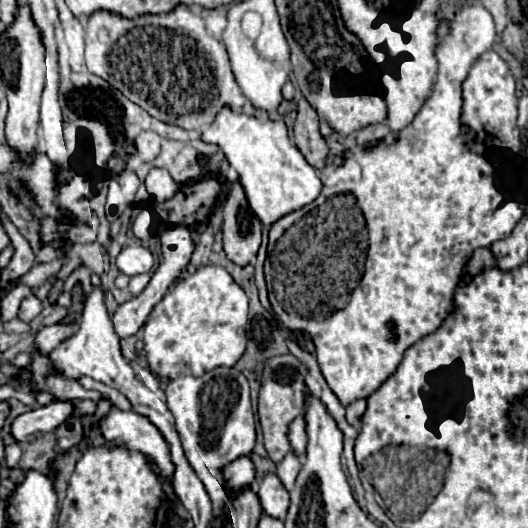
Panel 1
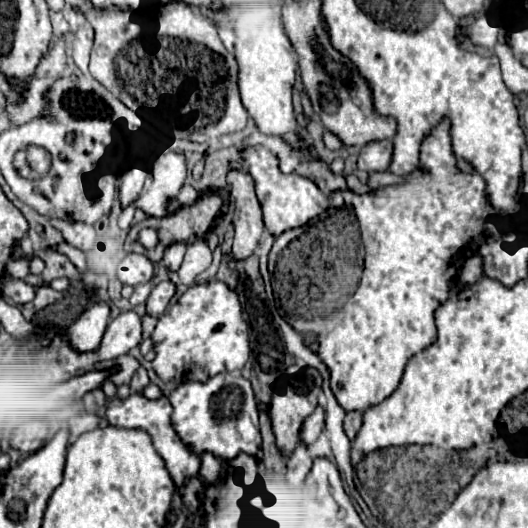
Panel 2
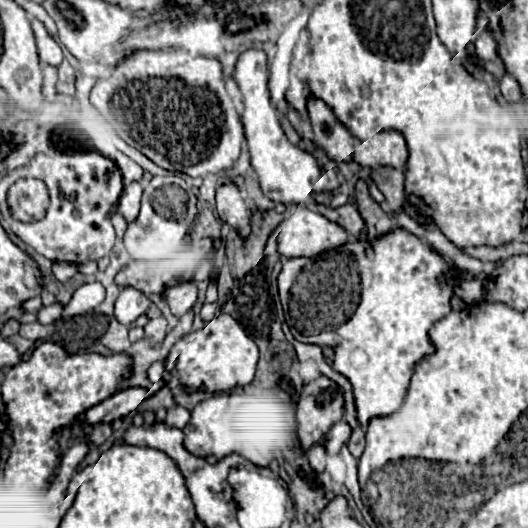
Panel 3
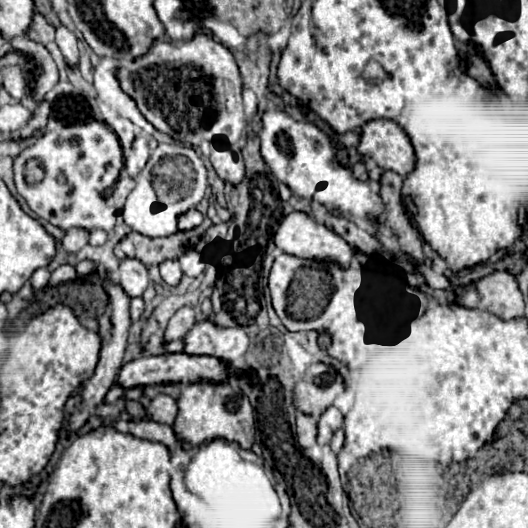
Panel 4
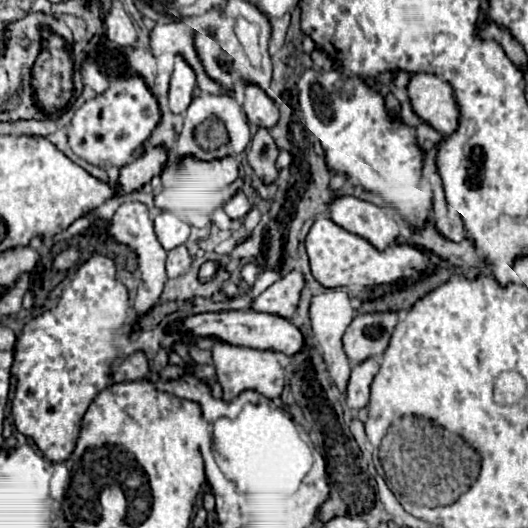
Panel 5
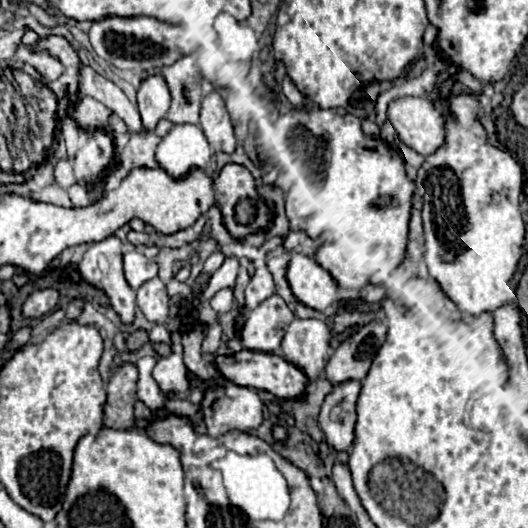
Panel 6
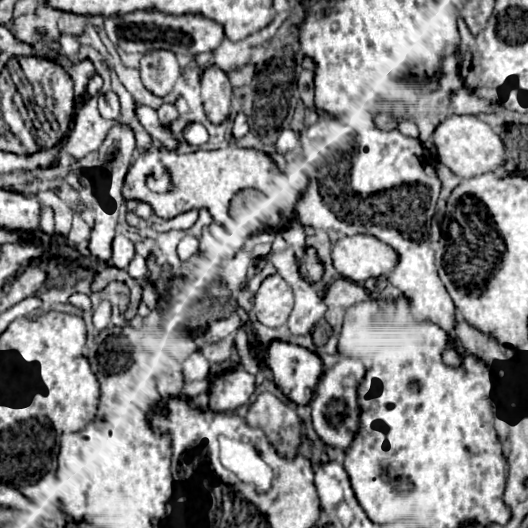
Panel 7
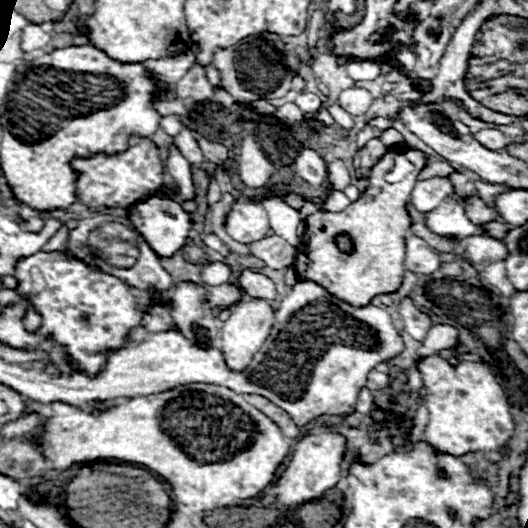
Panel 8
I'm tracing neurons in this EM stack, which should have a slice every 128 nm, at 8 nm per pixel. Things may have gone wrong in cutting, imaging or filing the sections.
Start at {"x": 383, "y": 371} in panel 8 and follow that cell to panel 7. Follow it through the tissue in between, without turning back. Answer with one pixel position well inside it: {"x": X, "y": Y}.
{"x": 387, "y": 123}

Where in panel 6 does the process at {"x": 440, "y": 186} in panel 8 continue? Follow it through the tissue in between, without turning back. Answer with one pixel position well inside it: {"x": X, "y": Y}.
{"x": 92, "y": 84}

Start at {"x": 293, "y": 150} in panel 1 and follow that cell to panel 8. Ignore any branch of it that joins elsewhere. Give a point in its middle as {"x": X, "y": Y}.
{"x": 250, "y": 324}

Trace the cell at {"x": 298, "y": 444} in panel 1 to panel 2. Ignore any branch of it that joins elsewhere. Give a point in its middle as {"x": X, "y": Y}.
{"x": 311, "y": 430}

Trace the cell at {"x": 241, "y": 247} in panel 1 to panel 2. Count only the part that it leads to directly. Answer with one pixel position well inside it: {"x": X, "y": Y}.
{"x": 248, "y": 216}

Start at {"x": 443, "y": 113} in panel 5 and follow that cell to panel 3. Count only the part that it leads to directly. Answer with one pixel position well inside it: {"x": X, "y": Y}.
{"x": 373, "y": 149}

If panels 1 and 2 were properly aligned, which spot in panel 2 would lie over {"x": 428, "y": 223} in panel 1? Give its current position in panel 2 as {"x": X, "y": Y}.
{"x": 432, "y": 234}

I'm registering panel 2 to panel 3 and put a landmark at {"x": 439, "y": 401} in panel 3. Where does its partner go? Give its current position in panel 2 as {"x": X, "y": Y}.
{"x": 428, "y": 381}

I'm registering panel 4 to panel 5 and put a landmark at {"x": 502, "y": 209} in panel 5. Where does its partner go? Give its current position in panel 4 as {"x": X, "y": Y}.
{"x": 478, "y": 254}

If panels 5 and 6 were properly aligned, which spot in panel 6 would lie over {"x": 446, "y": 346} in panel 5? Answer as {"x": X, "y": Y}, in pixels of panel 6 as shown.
{"x": 424, "y": 375}

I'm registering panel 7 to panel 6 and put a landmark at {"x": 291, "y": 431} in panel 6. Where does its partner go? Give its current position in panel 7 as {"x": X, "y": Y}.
{"x": 287, "y": 415}

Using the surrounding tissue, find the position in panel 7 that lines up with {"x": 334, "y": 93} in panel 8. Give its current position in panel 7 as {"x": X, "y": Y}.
{"x": 113, "y": 266}

